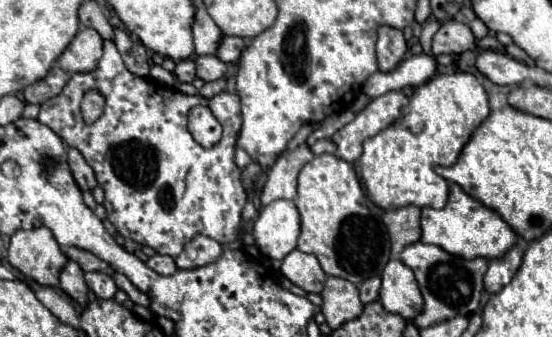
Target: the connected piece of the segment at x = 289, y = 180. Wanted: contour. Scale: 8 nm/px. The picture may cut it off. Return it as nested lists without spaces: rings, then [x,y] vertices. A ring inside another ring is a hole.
[[[303,143],[291,153],[283,153],[267,175],[267,183],[261,189],[261,207],[275,199],[293,199],[297,195],[297,175],[301,167],[313,159],[313,153]]]

